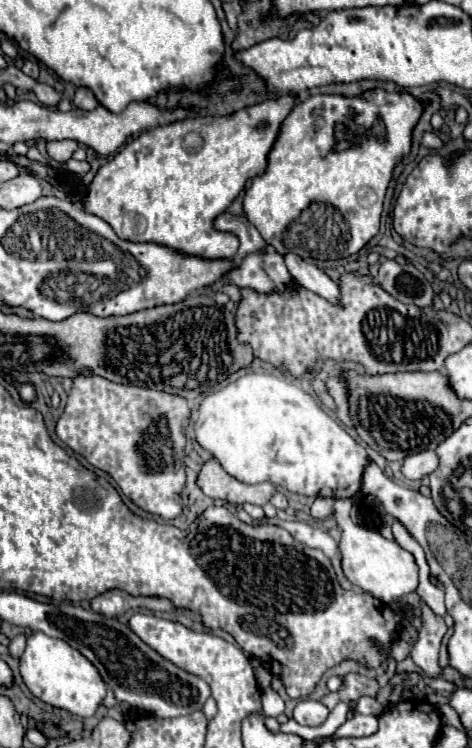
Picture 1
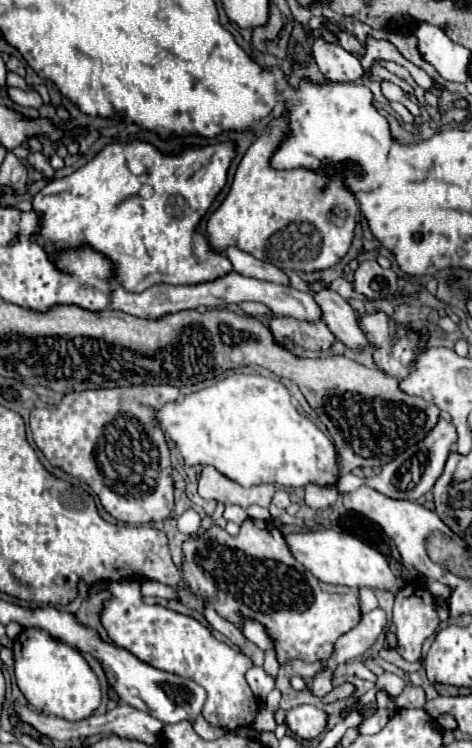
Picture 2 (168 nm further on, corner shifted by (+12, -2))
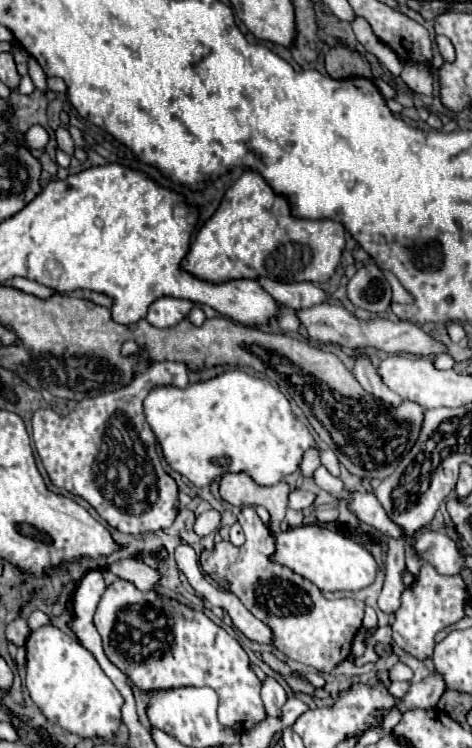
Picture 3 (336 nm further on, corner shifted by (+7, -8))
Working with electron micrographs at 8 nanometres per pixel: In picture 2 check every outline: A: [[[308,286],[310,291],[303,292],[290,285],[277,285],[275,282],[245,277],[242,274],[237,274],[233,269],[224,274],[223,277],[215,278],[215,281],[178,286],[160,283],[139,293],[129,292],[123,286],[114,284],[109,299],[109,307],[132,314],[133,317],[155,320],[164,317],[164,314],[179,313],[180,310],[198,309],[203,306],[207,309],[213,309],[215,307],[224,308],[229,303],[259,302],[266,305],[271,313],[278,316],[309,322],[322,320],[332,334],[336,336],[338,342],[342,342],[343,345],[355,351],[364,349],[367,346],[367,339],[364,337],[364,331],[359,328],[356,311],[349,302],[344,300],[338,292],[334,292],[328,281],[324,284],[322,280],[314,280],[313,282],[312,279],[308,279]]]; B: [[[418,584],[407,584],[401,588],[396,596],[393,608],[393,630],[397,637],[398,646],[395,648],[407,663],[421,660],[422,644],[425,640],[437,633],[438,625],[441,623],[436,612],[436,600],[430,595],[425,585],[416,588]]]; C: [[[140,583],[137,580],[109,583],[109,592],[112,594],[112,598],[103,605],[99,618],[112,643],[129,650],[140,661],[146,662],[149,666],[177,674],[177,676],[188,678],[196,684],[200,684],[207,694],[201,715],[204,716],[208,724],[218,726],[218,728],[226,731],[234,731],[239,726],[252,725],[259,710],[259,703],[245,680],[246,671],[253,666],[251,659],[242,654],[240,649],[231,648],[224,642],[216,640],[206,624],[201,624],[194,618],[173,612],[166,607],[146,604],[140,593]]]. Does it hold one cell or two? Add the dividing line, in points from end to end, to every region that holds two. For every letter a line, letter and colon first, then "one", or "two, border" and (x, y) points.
A: two, border (309, 291), (322, 312), (321, 319)
B: one
C: one

